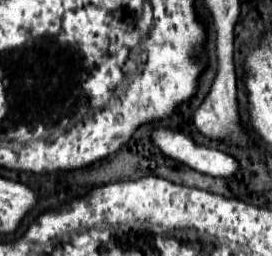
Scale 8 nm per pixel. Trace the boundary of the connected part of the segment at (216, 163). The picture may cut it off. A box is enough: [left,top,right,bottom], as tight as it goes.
[151,129,239,179]

